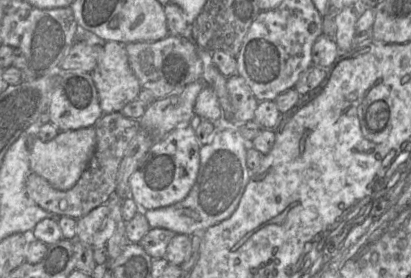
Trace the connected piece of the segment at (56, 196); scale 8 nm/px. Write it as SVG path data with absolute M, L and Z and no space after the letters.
M120 112L103 114L94 125L96 146L94 153L75 185L68 190L55 189L46 179L36 173L30 173L26 179L26 194L44 210L60 215L79 219L94 208L107 203L116 191L117 174L125 151L140 130L139 121L123 116Z

